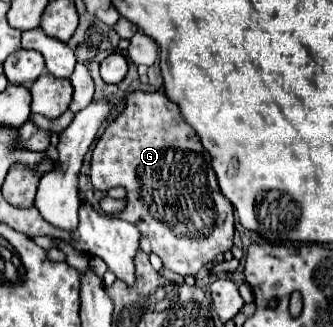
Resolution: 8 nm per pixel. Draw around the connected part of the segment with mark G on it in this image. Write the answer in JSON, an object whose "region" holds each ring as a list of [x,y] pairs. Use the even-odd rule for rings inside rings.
{"region":[[[135,91],[127,97],[125,111],[105,129],[91,153],[91,181],[95,189],[107,191],[115,185],[127,189],[127,207],[119,219],[133,223],[151,241],[151,249],[161,257],[163,267],[179,275],[195,275],[205,263],[233,247],[233,205],[223,197],[211,157],[201,145],[197,133],[183,121],[177,105],[163,93]]]}

